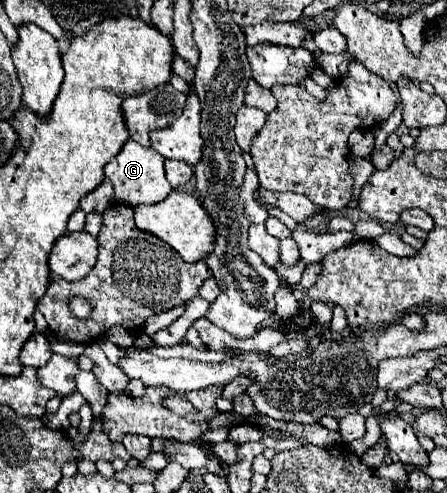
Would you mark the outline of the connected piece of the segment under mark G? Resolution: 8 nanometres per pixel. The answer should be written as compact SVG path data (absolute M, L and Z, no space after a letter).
M129 139L123 145L123 149L119 151L119 155L111 163L107 163L107 167L105 167L105 177L115 187L115 199L123 205L129 205L129 207L163 201L173 189L165 179L163 161L165 159L157 151L153 151L151 147L143 147L143 145Z

